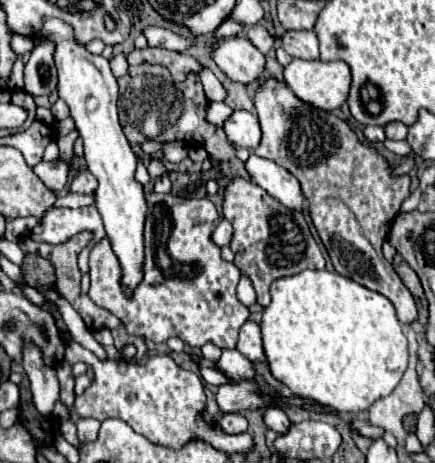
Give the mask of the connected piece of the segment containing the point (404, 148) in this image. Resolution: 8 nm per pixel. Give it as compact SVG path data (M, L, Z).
M386 138L383 144L388 150L400 156L408 157L412 153L411 147L406 140L393 141Z

